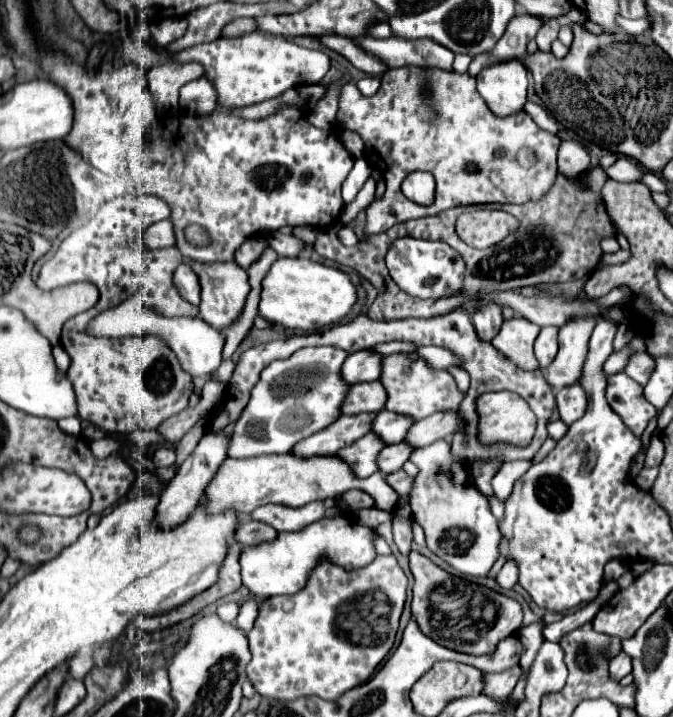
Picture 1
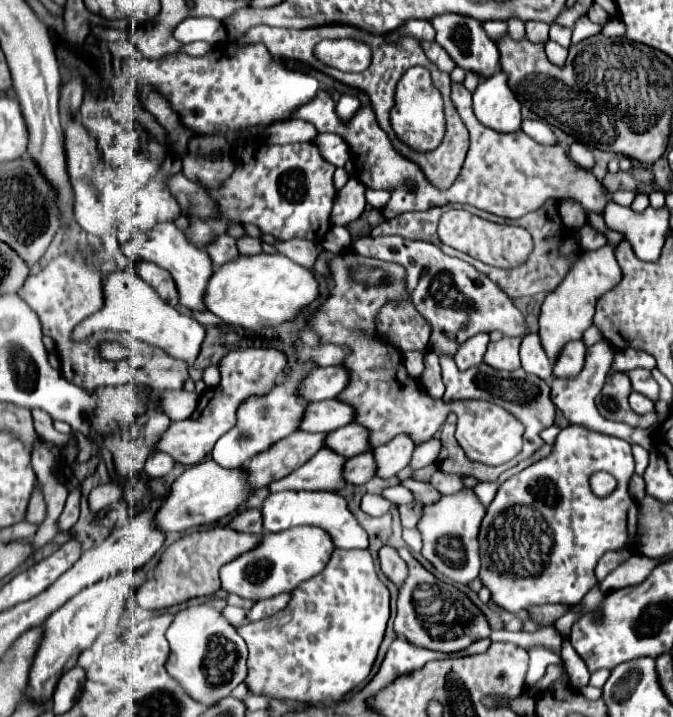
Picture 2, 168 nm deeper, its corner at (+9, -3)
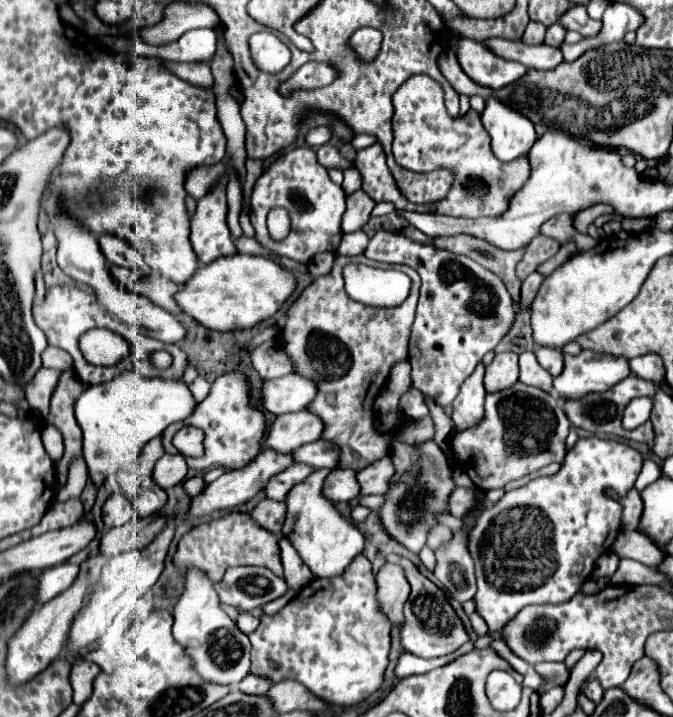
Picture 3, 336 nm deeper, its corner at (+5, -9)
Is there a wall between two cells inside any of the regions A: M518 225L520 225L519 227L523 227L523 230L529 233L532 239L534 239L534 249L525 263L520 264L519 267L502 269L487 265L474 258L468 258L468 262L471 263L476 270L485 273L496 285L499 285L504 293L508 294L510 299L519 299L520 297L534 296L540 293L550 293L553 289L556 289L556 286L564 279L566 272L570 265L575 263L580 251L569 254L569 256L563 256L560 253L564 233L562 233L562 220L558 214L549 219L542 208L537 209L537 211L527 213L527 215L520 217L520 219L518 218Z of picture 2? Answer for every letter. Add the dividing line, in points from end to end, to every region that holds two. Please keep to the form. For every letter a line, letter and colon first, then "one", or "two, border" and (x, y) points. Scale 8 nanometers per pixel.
A: one

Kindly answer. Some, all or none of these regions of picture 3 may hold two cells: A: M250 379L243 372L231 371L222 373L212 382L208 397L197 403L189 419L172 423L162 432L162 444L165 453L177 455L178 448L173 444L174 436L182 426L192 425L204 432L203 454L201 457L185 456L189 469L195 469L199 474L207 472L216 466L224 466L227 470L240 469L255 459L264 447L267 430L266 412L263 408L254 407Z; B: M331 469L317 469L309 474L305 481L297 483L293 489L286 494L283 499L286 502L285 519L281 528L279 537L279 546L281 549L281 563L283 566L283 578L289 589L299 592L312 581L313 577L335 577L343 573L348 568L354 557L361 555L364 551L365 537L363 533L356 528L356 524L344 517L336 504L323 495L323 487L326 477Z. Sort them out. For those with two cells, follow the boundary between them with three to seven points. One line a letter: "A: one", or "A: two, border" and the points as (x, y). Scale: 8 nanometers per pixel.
A: one
B: two, border (281, 536), (289, 542), (313, 576)

